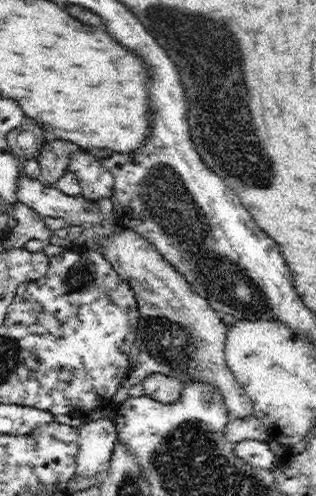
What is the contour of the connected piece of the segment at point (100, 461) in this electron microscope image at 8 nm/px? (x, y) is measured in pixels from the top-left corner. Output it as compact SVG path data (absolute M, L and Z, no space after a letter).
M100 418L79 427L77 476L94 478L109 466L117 430L113 420Z

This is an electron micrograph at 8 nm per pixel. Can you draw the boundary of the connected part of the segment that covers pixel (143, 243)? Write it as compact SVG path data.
M120 226L120 232L108 235L100 246L102 248L98 250L105 259L129 282L139 308L135 342L139 345L140 353L131 362L131 371L113 396L114 402L124 402L130 389L143 383L150 374L158 372L172 376L184 385L190 382L210 384L224 397L230 417L247 420L254 416L252 401L238 385L225 360L228 325L223 323L221 315L209 305L206 298L196 294L190 282L186 282L186 278L154 250L154 245L135 230Z

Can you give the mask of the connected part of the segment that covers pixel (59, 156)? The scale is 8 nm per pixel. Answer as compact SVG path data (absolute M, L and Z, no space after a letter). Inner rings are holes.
M49 137L48 142L38 152L38 164L41 168L39 179L50 187L64 176L70 157L82 150L74 142Z

